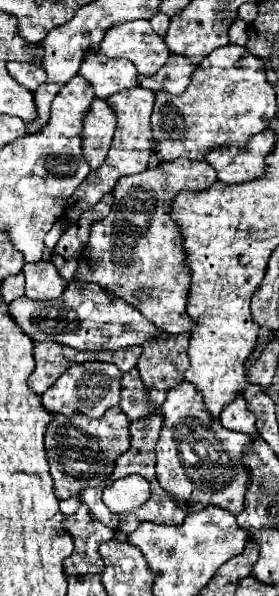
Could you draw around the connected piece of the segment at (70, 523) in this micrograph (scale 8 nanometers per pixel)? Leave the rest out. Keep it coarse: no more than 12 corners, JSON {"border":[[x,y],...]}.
{"border":[[82,503],[62,521],[74,539],[64,561],[66,575],[104,573],[98,547],[114,531],[90,519]]}

